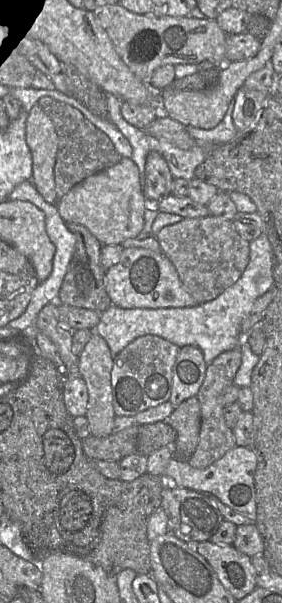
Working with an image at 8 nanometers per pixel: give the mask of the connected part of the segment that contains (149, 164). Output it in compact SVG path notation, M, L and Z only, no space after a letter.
M151 151L146 157L144 194L148 202L159 202L172 194L172 177L164 157Z

